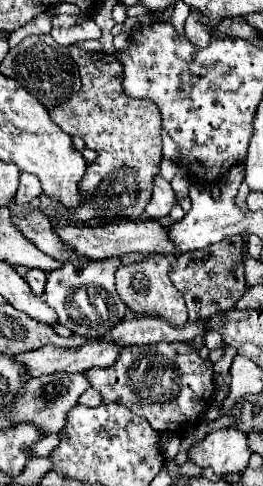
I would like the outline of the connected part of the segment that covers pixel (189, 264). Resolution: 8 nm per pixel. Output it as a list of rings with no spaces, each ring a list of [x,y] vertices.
[[[228,236],[222,244],[214,244],[212,248],[192,250],[180,254],[172,260],[170,280],[184,294],[190,320],[210,318],[214,314],[224,314],[236,306],[236,302],[246,292],[244,282],[244,260],[242,260],[242,236]]]

